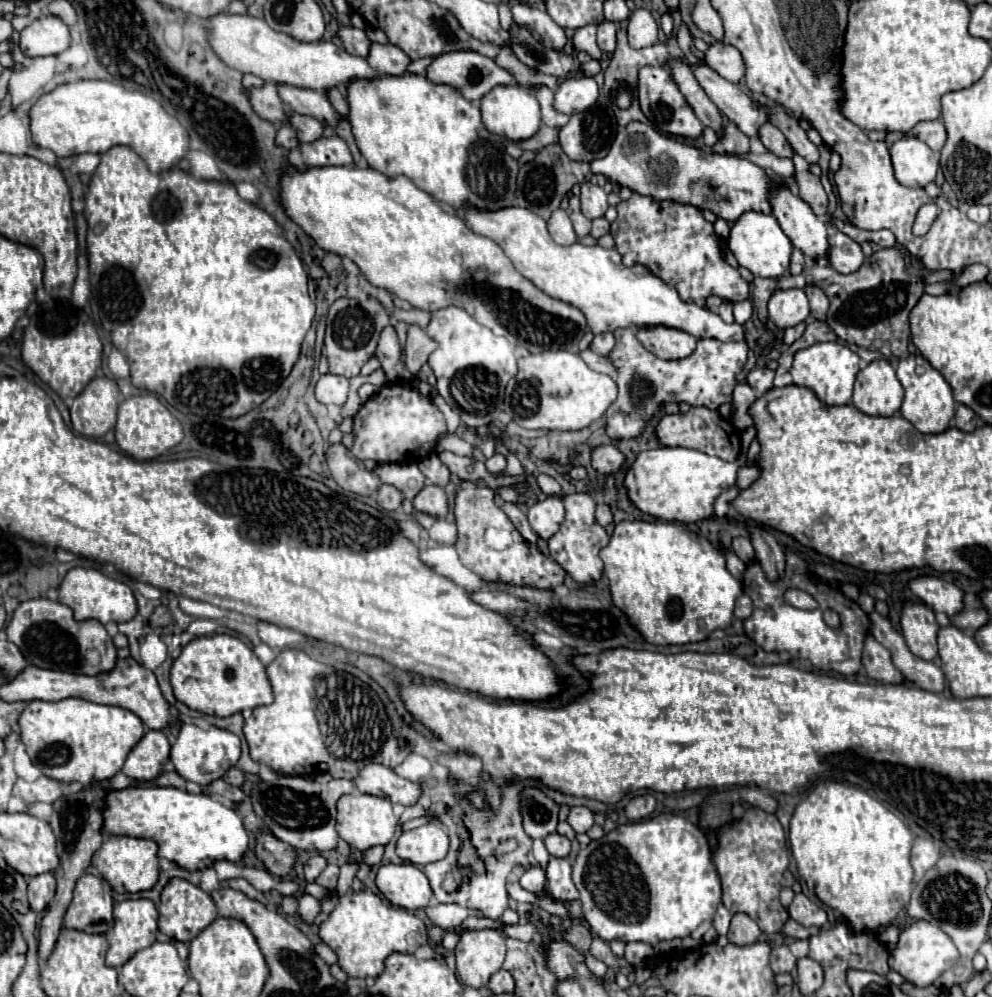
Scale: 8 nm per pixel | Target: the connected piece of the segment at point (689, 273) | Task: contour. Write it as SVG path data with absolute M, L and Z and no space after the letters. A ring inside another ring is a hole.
M635 192L627 202L621 202L617 206L617 212L619 212L619 216L611 224L611 234L615 238L615 244L617 244L615 248L621 254L625 266L641 264L641 266L649 268L657 278L661 278L665 284L675 288L677 294L681 296L681 300L695 302L697 306L705 306L707 296L719 296L719 298L729 300L729 302L747 300L749 284L739 276L739 272L735 268L731 268L723 260L717 234L713 232L713 224L703 218L703 212L699 208L671 202L671 200L657 204L649 196L641 196Z

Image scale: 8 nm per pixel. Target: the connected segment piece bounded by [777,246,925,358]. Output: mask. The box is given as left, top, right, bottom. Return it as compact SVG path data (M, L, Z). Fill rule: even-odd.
M897 246L875 250L853 274L839 274L837 270L829 268L825 260L817 260L813 264L813 272L789 276L787 280L779 282L777 288L805 288L809 282L817 284L827 294L829 310L825 322L841 340L881 352L883 356L901 358L907 354L911 336L909 314L923 296L925 282L921 276L905 272L905 256Z

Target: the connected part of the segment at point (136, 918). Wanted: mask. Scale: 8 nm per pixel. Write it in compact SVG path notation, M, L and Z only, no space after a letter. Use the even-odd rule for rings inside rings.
M147 898L123 900L113 908L113 936L105 964L111 968L123 966L137 950L151 946L157 940L157 908Z

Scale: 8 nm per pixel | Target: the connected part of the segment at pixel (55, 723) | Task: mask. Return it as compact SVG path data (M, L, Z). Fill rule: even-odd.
M65 698L59 702L31 700L19 718L19 728L27 754L45 776L79 784L107 780L117 774L131 748L145 734L141 718L131 710L93 704L81 698Z

